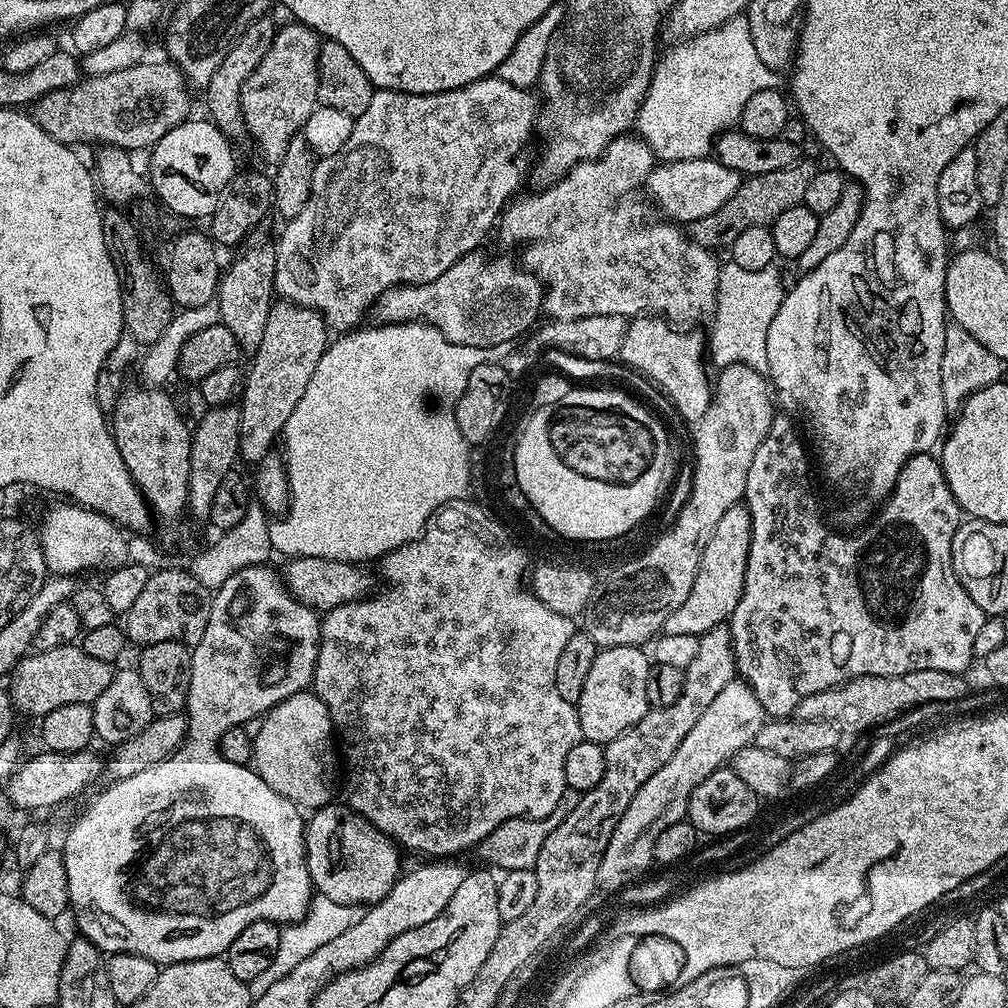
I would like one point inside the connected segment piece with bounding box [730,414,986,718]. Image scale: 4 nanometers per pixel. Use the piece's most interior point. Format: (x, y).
(818, 608)

